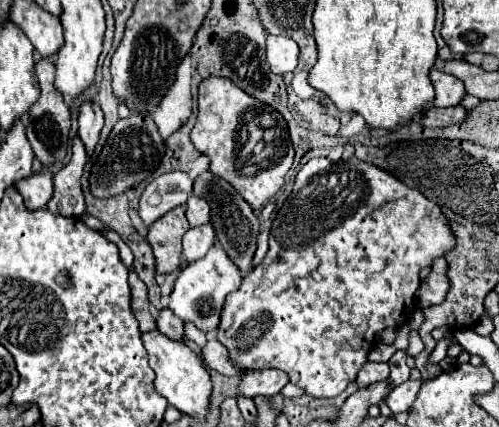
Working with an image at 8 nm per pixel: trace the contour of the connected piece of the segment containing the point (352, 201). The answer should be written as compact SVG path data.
M351 156L349 160L331 162L329 158L311 158L295 176L293 192L283 202L283 206L277 212L277 218L271 226L271 238L269 238L269 252L261 266L253 268L239 286L237 292L231 292L225 300L221 322L219 322L219 336L217 340L227 348L231 362L241 370L257 370L257 368L277 368L287 372L289 382L303 388L309 396L315 398L333 398L341 394L349 382L355 380L361 366L367 362L369 350L375 346L375 336L385 328L397 328L405 324L413 310L415 310L415 292L419 288L419 272L425 266L431 266L431 262L437 256L445 256L449 248L453 248L455 238L449 228L449 222L445 220L441 208L425 198L421 192L407 188L401 180L391 176L389 172L367 164L363 160L357 160Z

